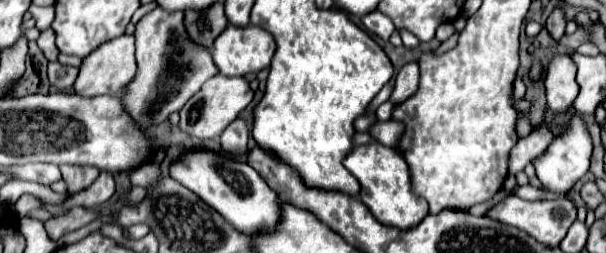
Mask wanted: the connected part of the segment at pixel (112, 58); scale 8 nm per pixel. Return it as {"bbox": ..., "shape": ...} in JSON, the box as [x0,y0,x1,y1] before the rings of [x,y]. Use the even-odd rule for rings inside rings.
{"bbox":[72,35,136,97],"shape":[[[122,35],[118,39],[102,43],[96,51],[92,51],[80,67],[78,79],[74,81],[72,89],[76,95],[82,97],[98,97],[98,95],[118,95],[126,81],[136,75],[136,57],[134,57],[134,37]]]}

